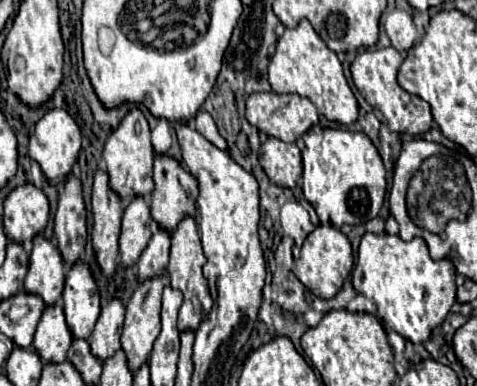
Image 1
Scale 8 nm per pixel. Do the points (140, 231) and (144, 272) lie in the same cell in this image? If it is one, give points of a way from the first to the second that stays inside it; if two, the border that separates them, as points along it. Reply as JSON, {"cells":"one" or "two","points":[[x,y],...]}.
{"cells":"two","points":[[135,266],[136,263],[139,261],[139,256],[141,255],[141,252],[143,252],[143,250],[147,247],[149,240],[151,240],[155,228]]}

